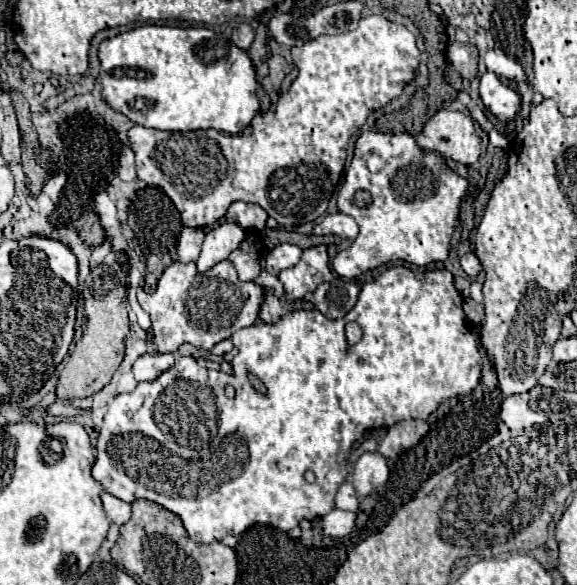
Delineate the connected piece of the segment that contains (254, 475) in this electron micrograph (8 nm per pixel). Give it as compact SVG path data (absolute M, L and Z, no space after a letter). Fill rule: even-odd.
M392 266L388 268L382 276L378 276L376 280L362 284L358 302L354 306L354 310L350 310L340 322L338 326L344 326L350 320L356 320L362 328L362 340L348 348L346 344L345 329L342 332L335 332L336 322L328 320L326 316L322 316L318 310L298 310L292 314L286 314L284 318L280 318L276 324L264 324L262 320L256 320L252 326L248 328L240 328L238 332L232 334L232 342L234 346L240 350L236 354L236 358L232 360L234 366L234 376L226 376L222 372L215 372L202 368L192 356L182 356L176 360L176 364L166 370L162 374L162 378L156 378L154 382L140 382L136 386L134 392L128 394L120 394L116 396L110 404L108 404L108 412L104 416L104 424L100 430L100 438L98 438L98 454L92 466L92 476L102 484L102 488L124 500L124 502L134 502L138 498L146 498L152 500L164 508L168 508L170 512L178 514L184 522L184 528L188 530L190 538L202 544L208 544L212 540L221 541L224 536L241 537L244 530L248 530L252 524L270 524L276 526L280 530L292 530L300 524L302 518L314 520L318 516L326 516L332 508L334 508L334 494L338 490L338 484L348 476L350 472L350 464L348 464L348 454L352 444L362 438L362 434L370 428L390 428L392 424L400 422L400 420L426 420L432 412L436 412L436 408L452 398L452 396L462 396L468 394L480 380L480 372L482 372L482 354L480 354L480 346L476 342L476 336L470 332L468 324L466 324L466 314L462 310L462 296L460 292L454 288L454 278L448 270L424 270L422 274L414 274L412 270L404 268L404 266ZM254 374L256 378L260 378L266 388L268 394L260 394L254 390L254 386L250 384L248 376ZM226 386L232 386L236 390L236 396L230 400L225 394ZM306 470L314 470L316 474L316 482L308 484L304 480L304 472Z

